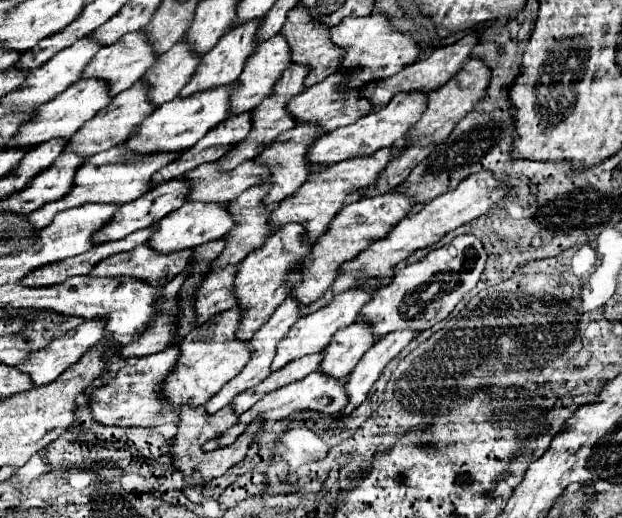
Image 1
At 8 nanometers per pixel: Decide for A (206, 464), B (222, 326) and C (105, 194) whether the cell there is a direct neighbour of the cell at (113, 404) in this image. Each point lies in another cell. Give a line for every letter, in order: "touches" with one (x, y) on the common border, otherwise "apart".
A: touches (179, 415)
B: touches (165, 377)
C: apart

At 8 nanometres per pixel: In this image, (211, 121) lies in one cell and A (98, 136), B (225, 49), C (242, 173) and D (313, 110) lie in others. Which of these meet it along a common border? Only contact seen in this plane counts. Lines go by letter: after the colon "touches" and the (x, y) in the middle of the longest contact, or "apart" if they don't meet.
A: touches (139, 125)
B: touches (207, 89)
C: apart
D: apart

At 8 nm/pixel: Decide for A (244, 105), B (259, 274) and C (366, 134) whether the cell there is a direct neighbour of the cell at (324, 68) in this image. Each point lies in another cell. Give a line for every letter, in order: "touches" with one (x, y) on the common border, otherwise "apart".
A: touches (287, 46)
B: apart
C: apart

